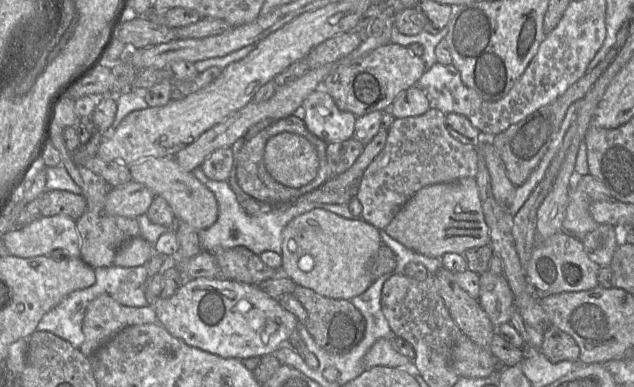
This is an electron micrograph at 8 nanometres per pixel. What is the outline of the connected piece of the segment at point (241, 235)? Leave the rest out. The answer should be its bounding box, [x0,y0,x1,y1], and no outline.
[194,168,362,256]

